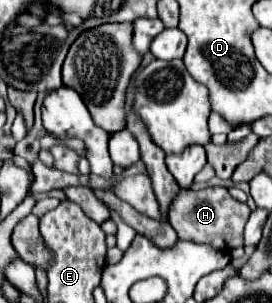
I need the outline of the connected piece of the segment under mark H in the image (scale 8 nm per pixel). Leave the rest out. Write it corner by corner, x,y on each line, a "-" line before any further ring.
211,186
197,192
181,188
169,204
169,222
177,230
179,240
209,244
225,252
243,244
243,228
249,214
249,206
231,198
223,186

